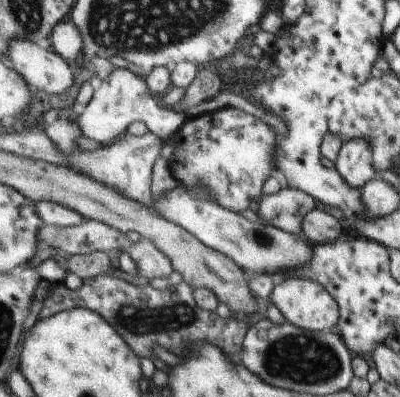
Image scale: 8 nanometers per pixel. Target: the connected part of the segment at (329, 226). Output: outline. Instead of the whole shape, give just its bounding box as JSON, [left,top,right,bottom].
[301,209,343,244]

